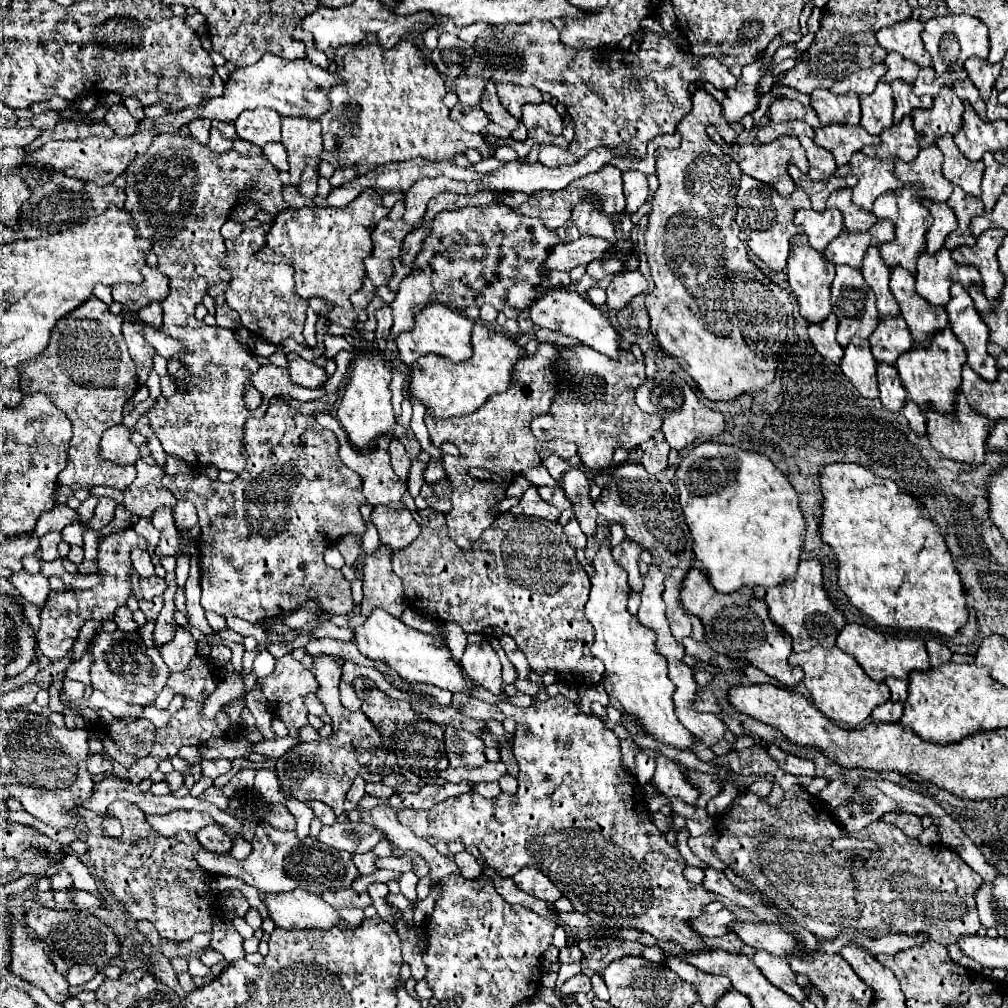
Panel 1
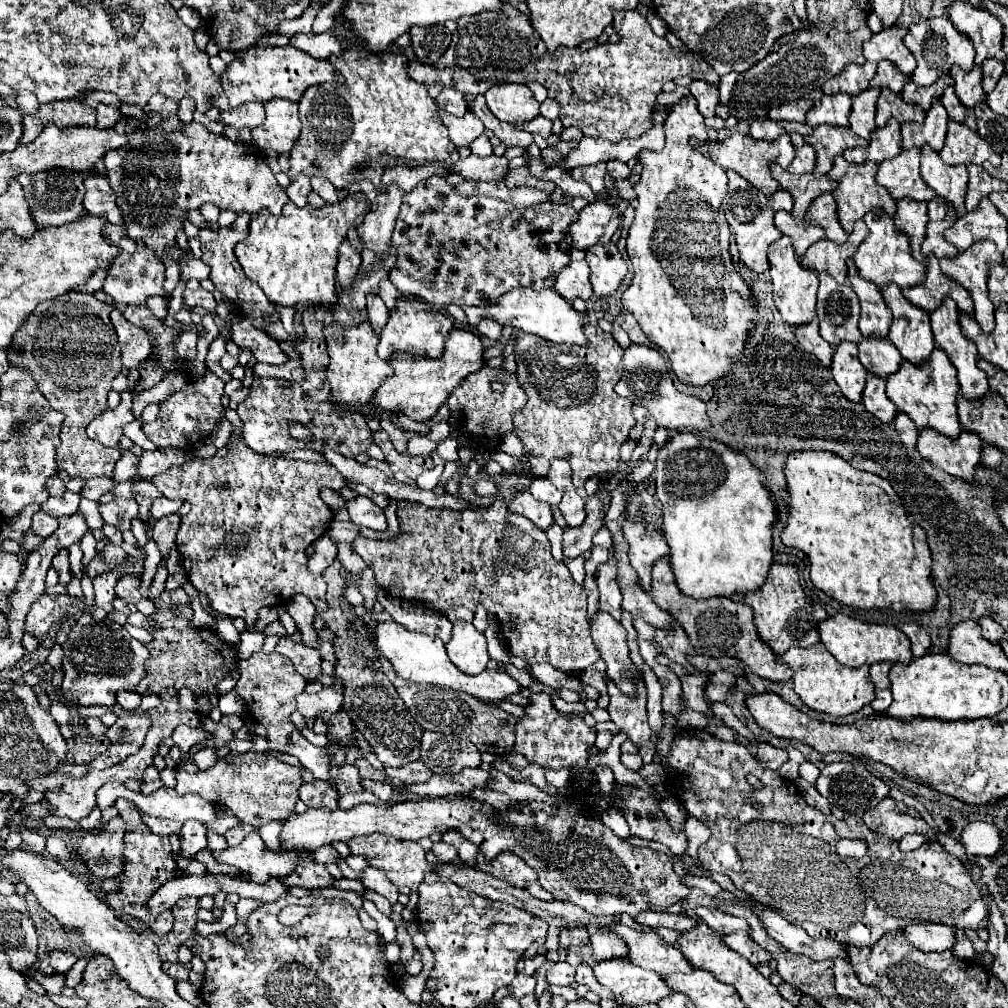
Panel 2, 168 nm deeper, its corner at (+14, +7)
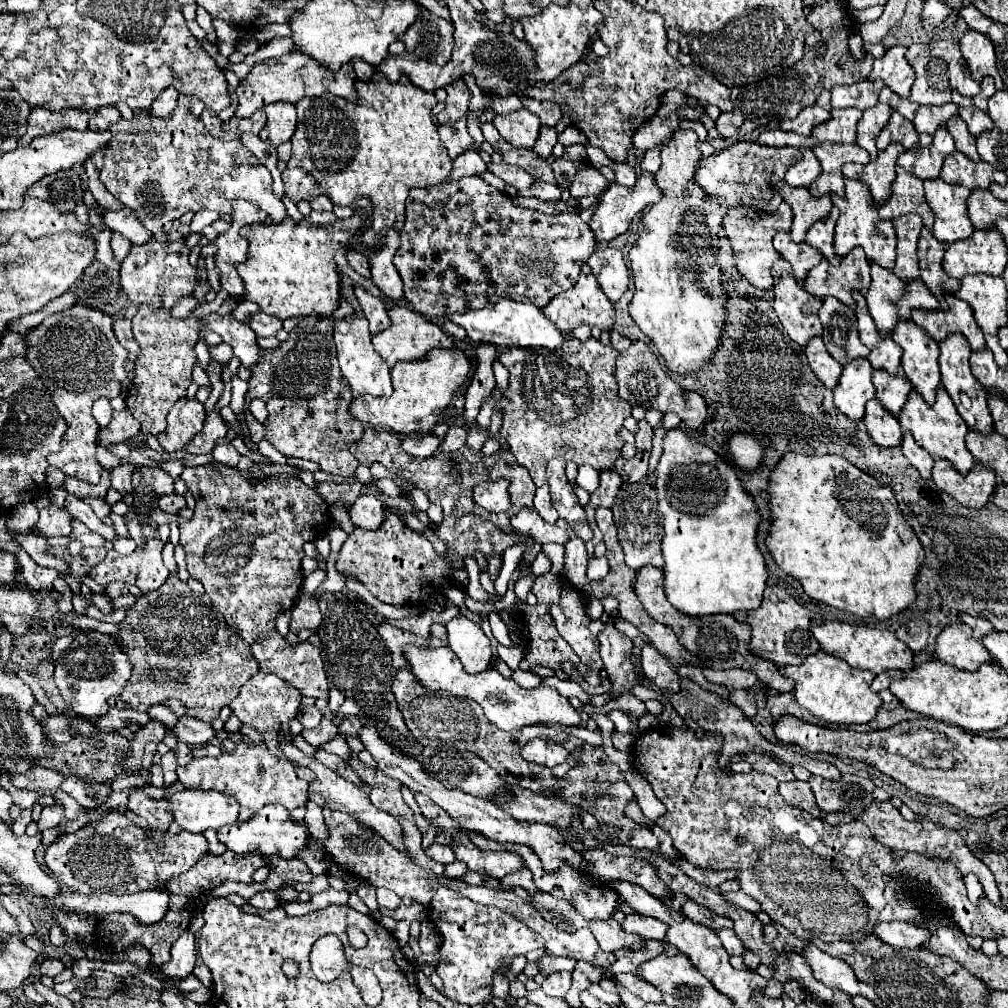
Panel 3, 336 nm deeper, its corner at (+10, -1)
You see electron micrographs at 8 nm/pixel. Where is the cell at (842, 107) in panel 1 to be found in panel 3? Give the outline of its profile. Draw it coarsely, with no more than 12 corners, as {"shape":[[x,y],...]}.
{"shape":[[832,109],[812,137],[830,143],[854,143],[862,111]]}

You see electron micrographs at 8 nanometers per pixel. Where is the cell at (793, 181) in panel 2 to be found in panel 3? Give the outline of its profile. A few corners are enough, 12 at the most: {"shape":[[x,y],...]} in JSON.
{"shape":[[776,175],[770,185],[792,207],[790,235],[804,241],[808,227],[832,209],[830,195],[814,197]]}

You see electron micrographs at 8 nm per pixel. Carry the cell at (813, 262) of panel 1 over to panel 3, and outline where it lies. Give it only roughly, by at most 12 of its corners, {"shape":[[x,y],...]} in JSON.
{"shape":[[780,257],[772,265],[774,311],[800,347],[822,335],[818,309]]}

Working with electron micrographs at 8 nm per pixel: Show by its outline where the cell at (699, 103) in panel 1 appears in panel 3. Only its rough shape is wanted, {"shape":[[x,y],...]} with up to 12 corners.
{"shape":[[698,135],[662,147],[628,253],[630,315],[692,375],[724,333]]}

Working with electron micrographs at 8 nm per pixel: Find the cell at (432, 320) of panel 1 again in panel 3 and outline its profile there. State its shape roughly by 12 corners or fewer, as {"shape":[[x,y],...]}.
{"shape":[[388,311],[392,325],[372,337],[388,367],[422,361],[434,347],[454,347],[418,311]]}

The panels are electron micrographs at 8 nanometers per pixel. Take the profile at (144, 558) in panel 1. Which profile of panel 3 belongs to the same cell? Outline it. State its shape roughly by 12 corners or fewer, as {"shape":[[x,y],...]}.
{"shape":[[76,495],[66,497],[64,507],[74,519],[100,533],[114,539],[112,529],[94,515]]}

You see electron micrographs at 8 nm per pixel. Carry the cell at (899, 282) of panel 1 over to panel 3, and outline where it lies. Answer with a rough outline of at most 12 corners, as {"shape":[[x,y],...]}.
{"shape":[[912,319],[892,339],[902,369],[926,403],[940,385],[938,343]]}

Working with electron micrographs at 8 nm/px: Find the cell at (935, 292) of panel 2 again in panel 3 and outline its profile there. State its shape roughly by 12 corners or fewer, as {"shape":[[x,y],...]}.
{"shape":[[944,295],[948,309],[914,309],[912,319],[932,339],[948,333],[966,335],[974,351],[986,343],[970,311],[954,295]]}

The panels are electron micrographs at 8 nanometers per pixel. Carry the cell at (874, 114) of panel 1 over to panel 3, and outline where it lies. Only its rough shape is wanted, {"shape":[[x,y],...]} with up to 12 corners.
{"shape":[[886,103],[866,109],[858,121],[858,141],[872,159],[876,137],[888,123]]}

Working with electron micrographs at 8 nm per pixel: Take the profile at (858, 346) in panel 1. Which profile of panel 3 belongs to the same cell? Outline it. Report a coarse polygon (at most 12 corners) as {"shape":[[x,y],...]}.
{"shape":[[864,357],[844,365],[834,387],[836,407],[864,417],[874,399],[872,367]]}

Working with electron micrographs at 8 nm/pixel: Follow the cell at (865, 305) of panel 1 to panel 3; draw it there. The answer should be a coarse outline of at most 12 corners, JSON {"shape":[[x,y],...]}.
{"shape":[[826,297],[824,345],[840,365],[870,351],[852,307]]}

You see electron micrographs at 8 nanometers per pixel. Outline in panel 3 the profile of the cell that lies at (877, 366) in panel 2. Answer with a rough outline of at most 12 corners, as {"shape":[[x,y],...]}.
{"shape":[[872,373],[876,399],[898,417],[912,389],[904,373]]}

